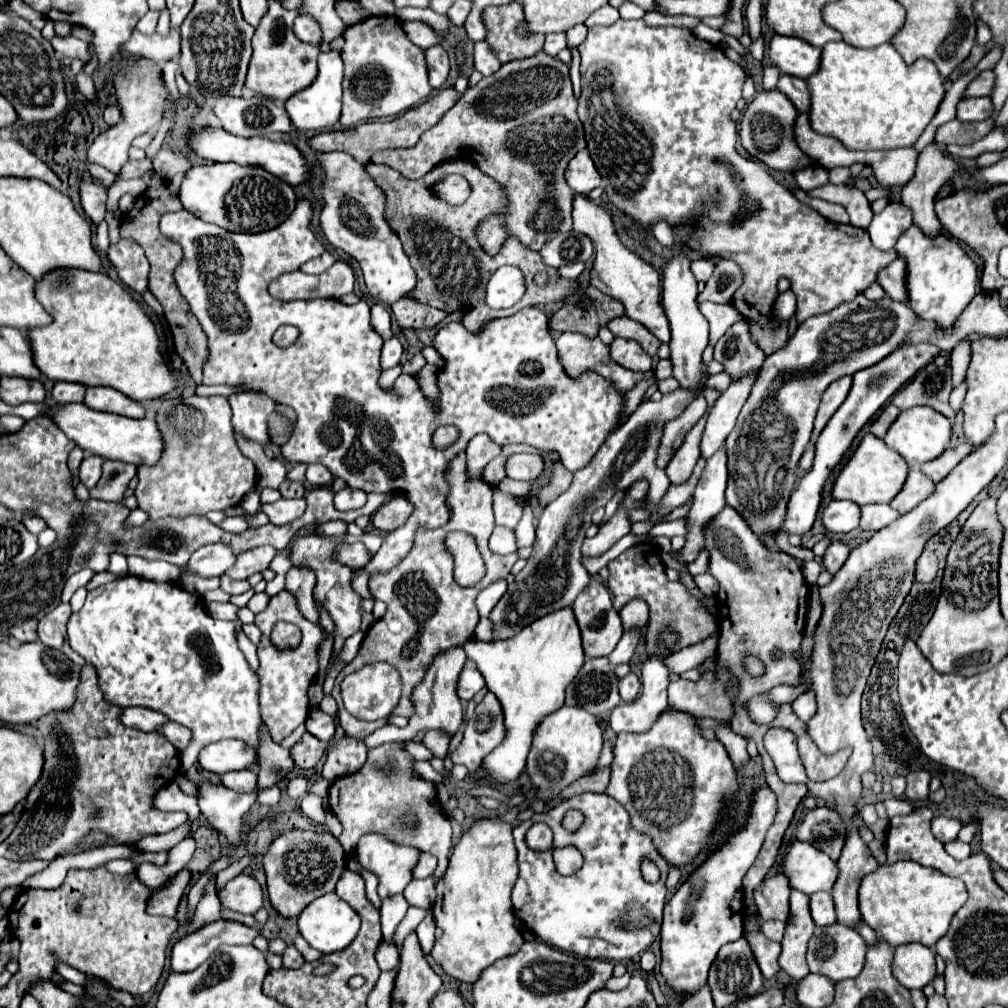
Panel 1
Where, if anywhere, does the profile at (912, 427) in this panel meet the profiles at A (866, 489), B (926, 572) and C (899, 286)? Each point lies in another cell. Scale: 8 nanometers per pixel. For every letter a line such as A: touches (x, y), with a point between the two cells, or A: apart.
A: touches (897, 452)
B: apart
C: apart

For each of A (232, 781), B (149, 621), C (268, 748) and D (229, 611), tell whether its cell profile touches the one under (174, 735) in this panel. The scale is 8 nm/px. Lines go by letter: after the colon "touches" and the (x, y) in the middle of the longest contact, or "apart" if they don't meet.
A: apart
B: touches (183, 726)
C: apart
D: apart

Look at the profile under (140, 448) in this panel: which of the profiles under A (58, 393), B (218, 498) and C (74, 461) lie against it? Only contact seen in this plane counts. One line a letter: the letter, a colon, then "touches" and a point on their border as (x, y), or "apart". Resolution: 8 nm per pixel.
A: touches (67, 402)
B: touches (160, 441)
C: touches (81, 449)

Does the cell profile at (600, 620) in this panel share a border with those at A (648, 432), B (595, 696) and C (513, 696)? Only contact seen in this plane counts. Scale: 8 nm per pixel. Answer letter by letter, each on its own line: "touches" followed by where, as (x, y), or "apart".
A: touches (581, 591)
B: touches (595, 657)
C: touches (579, 630)

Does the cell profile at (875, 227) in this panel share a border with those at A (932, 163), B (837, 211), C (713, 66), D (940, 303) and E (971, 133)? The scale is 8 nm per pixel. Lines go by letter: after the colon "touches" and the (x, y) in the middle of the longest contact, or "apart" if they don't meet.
A: touches (910, 209)
B: apart
C: touches (875, 245)
D: touches (901, 234)
E: apart

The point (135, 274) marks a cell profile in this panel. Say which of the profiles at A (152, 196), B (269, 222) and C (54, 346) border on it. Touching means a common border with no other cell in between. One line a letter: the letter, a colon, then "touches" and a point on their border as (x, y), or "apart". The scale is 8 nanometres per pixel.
A: touches (145, 256)
B: apart
C: touches (124, 286)

